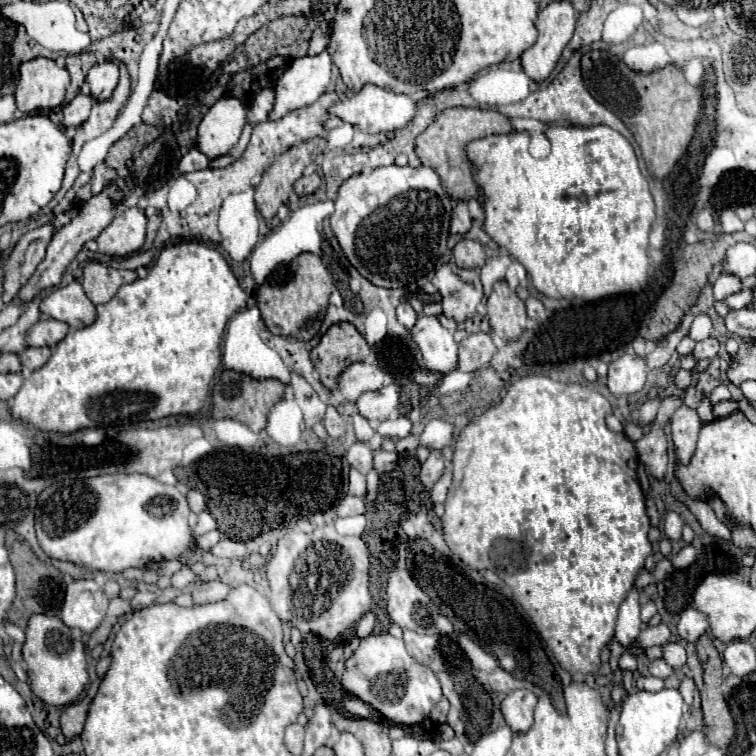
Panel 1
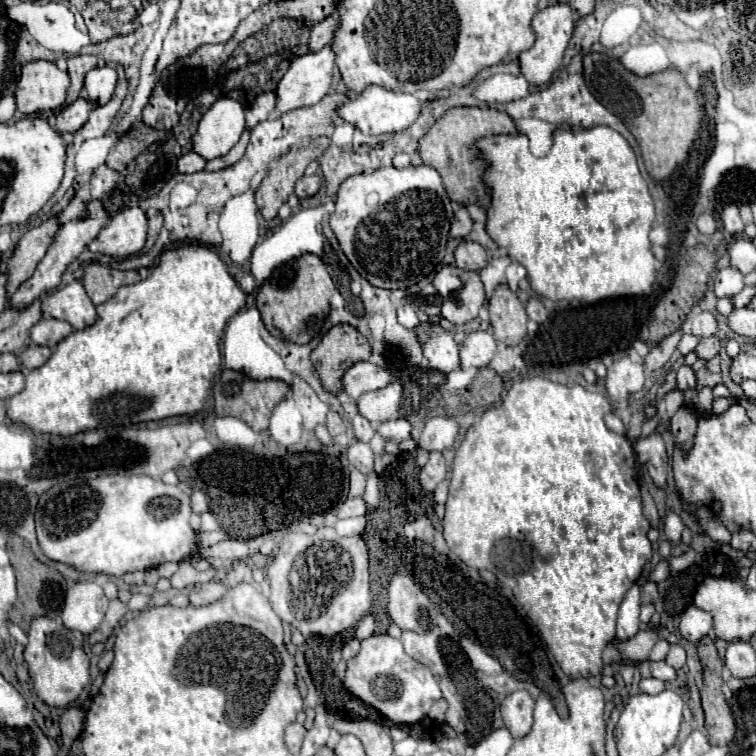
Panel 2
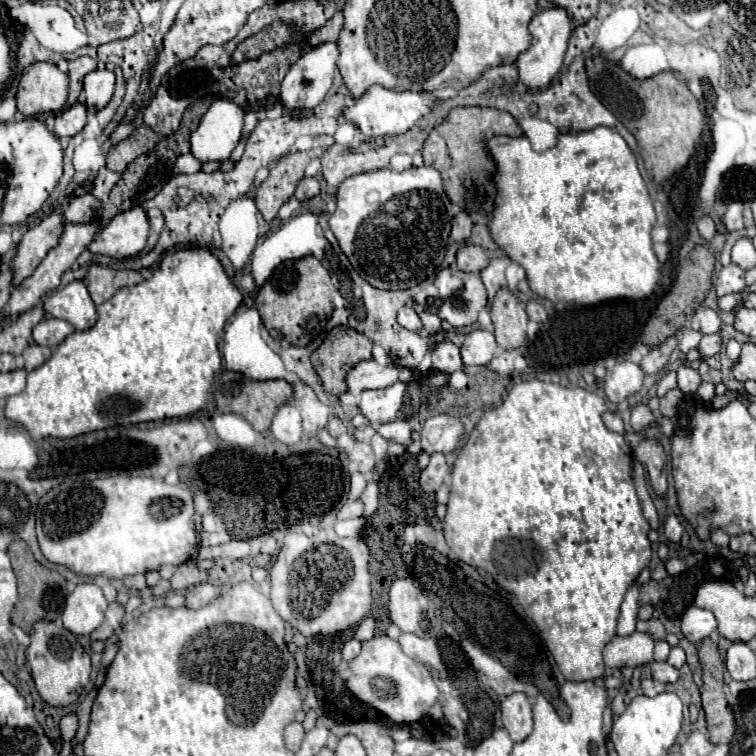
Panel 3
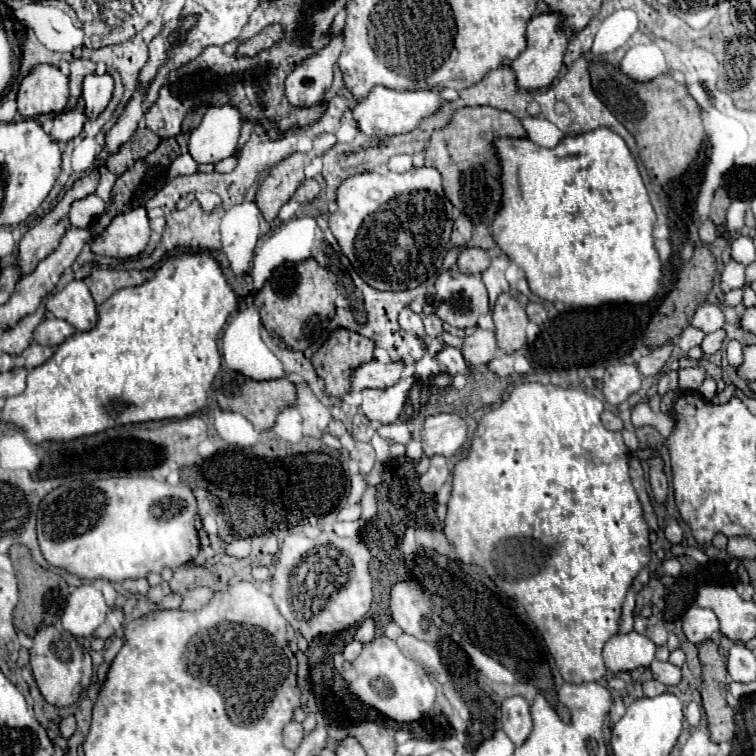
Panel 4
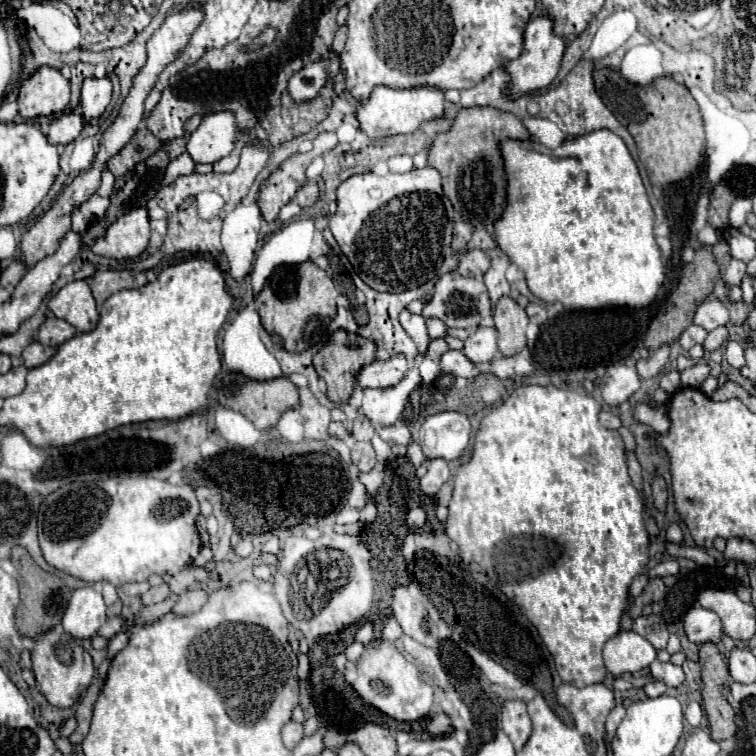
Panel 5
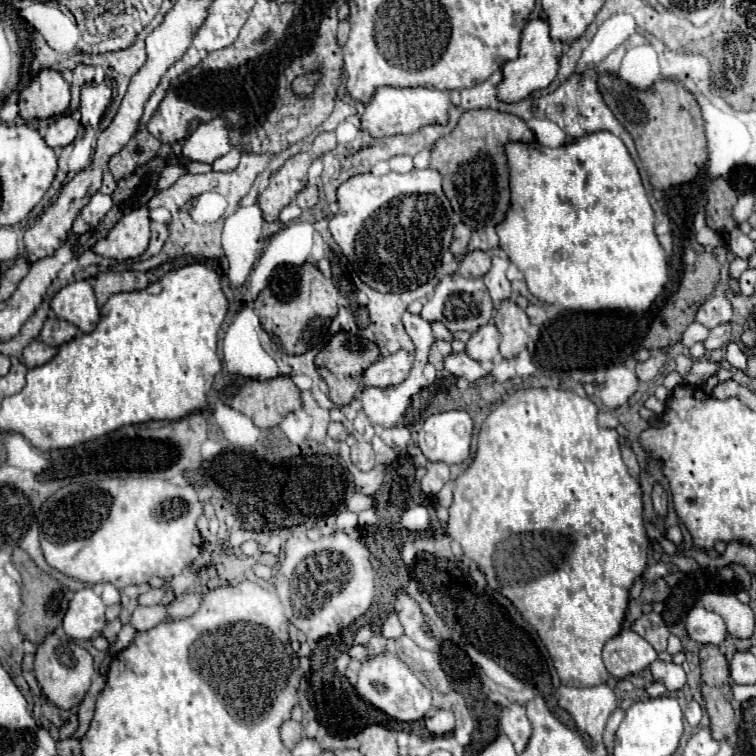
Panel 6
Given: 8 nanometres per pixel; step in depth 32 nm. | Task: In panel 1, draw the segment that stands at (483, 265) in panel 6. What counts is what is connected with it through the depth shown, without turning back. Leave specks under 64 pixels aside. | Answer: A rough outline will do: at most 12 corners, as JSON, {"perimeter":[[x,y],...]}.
{"perimeter":[[462,238],[454,250],[460,268],[478,268],[486,262],[480,242]]}

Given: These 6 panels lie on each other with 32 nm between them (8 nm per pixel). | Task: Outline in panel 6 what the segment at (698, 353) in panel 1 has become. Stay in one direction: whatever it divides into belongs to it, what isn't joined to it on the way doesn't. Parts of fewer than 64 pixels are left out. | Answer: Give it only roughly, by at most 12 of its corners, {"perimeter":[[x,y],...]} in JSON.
{"perimeter":[[720,324],[710,330],[706,350],[728,344],[730,324]]}

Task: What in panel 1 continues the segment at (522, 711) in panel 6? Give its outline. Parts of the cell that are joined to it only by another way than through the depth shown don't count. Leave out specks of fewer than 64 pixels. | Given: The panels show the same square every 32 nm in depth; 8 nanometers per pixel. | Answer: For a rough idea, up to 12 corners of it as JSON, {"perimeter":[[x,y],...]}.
{"perimeter":[[514,690],[502,700],[502,714],[514,734],[532,726],[538,696]]}

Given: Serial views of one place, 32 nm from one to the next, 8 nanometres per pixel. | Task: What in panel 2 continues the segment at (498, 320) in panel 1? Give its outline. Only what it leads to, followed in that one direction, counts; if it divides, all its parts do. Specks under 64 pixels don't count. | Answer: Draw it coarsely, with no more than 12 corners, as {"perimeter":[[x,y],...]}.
{"perimeter":[[500,284],[488,300],[494,336],[518,344],[526,336],[524,302]]}

